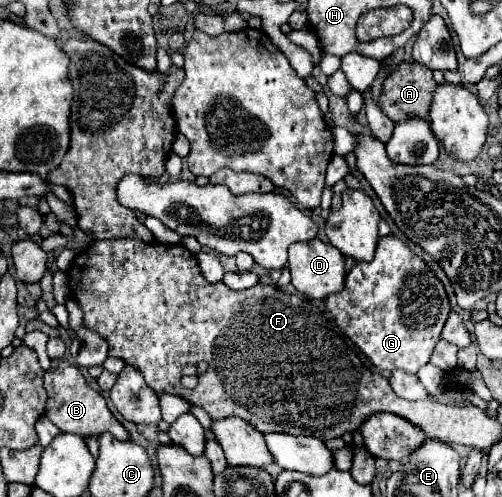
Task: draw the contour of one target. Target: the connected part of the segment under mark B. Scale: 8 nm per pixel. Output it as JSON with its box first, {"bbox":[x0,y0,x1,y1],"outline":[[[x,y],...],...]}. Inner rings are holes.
{"bbox":[44,361,130,441],"outline":[[[60,361],[56,369],[50,369],[44,373],[44,389],[48,393],[48,403],[46,403],[46,417],[60,427],[60,431],[66,433],[76,433],[80,437],[100,437],[102,433],[112,433],[120,441],[128,441],[130,435],[124,429],[124,425],[110,413],[106,399],[94,391],[82,373],[78,371],[76,365],[68,361]]]}

